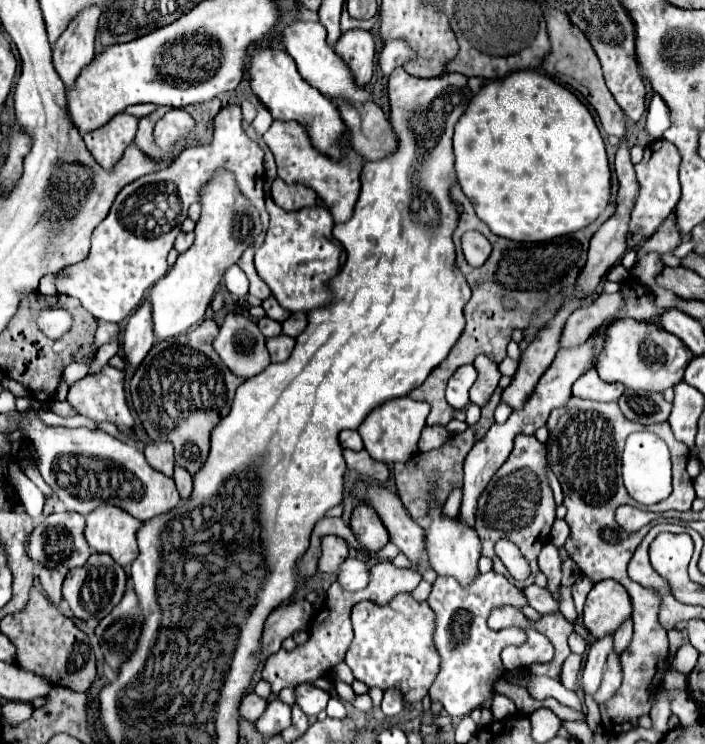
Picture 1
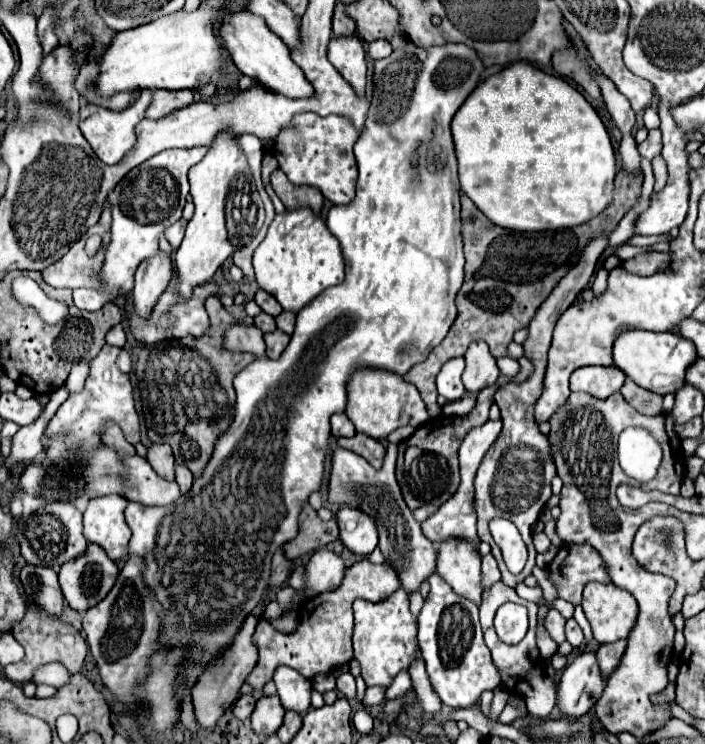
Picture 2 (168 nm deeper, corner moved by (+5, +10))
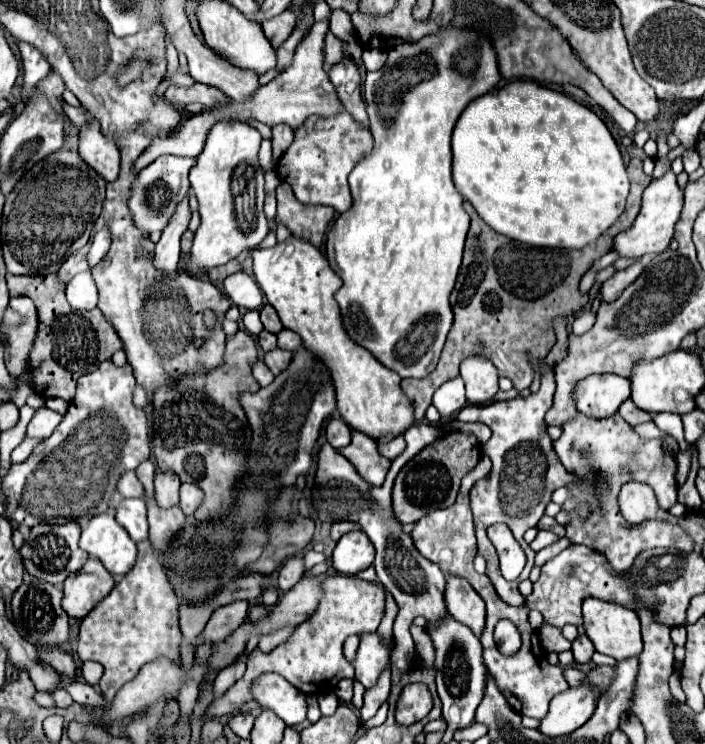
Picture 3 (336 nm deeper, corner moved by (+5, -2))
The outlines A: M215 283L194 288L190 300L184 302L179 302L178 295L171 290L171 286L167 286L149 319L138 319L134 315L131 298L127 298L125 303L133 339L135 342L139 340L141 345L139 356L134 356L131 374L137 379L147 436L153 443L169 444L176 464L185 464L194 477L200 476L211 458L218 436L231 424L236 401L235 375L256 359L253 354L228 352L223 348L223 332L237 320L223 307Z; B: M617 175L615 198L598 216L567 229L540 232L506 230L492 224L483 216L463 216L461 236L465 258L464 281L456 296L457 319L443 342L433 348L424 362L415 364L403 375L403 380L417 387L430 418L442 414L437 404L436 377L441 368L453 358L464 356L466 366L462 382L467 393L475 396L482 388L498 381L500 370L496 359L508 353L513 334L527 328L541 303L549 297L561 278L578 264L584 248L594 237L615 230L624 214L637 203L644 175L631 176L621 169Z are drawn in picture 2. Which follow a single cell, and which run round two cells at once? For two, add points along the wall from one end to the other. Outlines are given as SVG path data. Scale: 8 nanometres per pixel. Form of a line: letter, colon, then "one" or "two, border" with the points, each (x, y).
A: two, border (216, 294), (212, 294), (204, 302), (209, 325), (200, 335), (187, 334), (141, 345)
B: two, border (464, 355), (464, 352), (473, 341), (481, 339), (495, 359)

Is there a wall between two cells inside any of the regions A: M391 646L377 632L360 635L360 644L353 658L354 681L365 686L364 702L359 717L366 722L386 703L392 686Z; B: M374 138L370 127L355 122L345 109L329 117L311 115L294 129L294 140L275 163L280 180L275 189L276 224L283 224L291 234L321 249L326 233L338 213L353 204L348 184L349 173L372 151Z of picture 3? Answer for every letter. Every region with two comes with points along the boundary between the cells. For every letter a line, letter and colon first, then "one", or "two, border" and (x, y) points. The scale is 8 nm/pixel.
A: two, border (389, 665), (378, 675), (375, 683), (366, 689)
B: two, border (280, 181), (285, 181), (293, 194), (303, 203), (328, 205), (337, 213)

